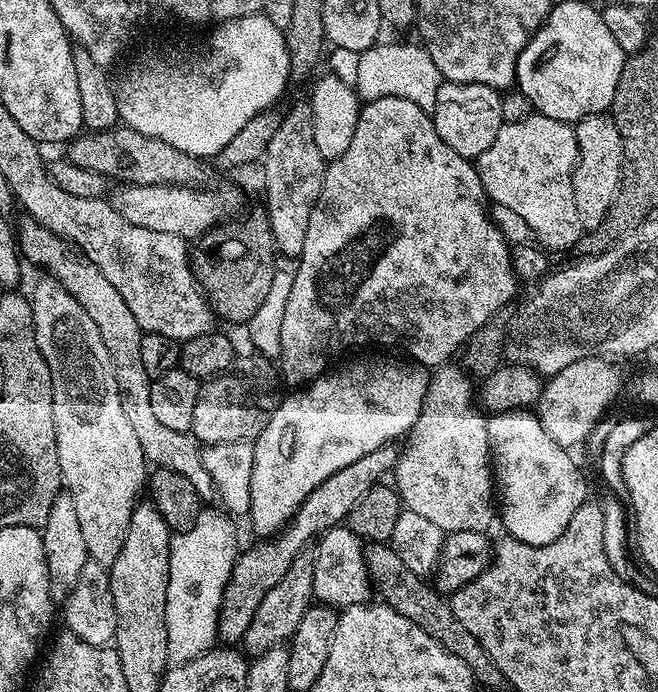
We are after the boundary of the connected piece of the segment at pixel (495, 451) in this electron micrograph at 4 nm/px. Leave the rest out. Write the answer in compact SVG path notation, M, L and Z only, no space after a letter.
M517 410L515 412L498 412L487 417L488 421L488 450L490 453L490 467L494 477L495 487L498 489L498 520L504 523L504 528L511 539L518 542L526 542L530 546L546 546L550 542L554 542L562 534L562 530L566 530L566 526L570 522L570 518L574 518L574 510L578 510L578 506L582 506L589 499L588 484L584 481L584 476L580 473L578 465L572 461L573 453L569 449L558 446L558 442L554 442L554 438L550 438L550 434L546 434L546 430L542 426L539 415L532 410Z

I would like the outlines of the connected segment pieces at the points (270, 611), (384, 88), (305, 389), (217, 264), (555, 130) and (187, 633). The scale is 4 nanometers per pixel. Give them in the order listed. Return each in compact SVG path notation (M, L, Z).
M312 550L299 552L294 562L290 562L290 570L282 574L282 578L275 586L270 586L270 590L266 590L266 598L262 598L258 610L254 610L254 618L242 641L243 651L249 657L258 657L266 650L281 647L285 642L291 641L294 630L298 630L298 622L302 622L302 614L306 614L306 610L314 604L312 587L315 557L315 551Z
M377 42L360 53L358 58L358 74L354 81L356 95L361 101L378 100L380 98L406 98L406 102L414 102L414 106L422 106L431 110L436 104L436 95L442 83L440 72L430 54L419 43L384 44Z
M404 358L399 359L356 360L353 364L346 365L345 368L333 367L325 372L323 376L319 376L317 380L312 381L311 384L303 385L299 390L293 391L296 392L293 396L288 396L285 400L283 397L277 403L276 409L272 411L270 422L266 422L266 430L262 430L262 434L258 434L258 438L252 444L254 450L254 474L250 474L250 510L247 519L252 520L252 528L258 535L268 536L264 538L275 537L283 529L284 525L292 519L292 515L302 506L302 502L306 502L306 498L310 498L310 494L314 490L318 490L318 486L322 486L322 482L326 482L326 478L330 478L330 474L338 474L338 470L350 466L350 462L358 462L358 458L362 458L362 454L370 454L370 450L378 450L378 446L390 444L407 437L424 405L424 399L428 393L430 372L423 364L409 362Z
M260 210L253 220L244 220L234 225L228 233L220 231L204 233L199 243L191 249L192 273L200 283L204 299L208 301L213 313L219 319L221 316L228 324L244 326L265 301L278 269L278 253L276 243L272 241L272 227L267 211Z
M533 114L524 121L504 123L498 130L494 142L482 155L475 157L476 172L484 187L487 199L493 205L509 207L526 220L533 237L545 249L560 252L563 248L575 249L577 244L580 219L578 206L574 206L574 182L572 175L576 169L578 146L576 145L576 130L571 123L555 120L549 116Z
M203 510L198 514L194 526L185 532L173 535L170 546L170 582L166 586L166 650L169 661L173 665L185 664L198 658L203 652L211 652L218 637L218 610L222 606L222 598L226 586L230 582L230 574L236 565L236 558L241 551L242 543L236 537L236 528L231 519L223 511L209 512Z

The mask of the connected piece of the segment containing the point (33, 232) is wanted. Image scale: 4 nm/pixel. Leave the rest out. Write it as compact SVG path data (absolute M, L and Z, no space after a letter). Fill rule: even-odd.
M24 218L20 228L18 224L18 247L23 259L40 268L45 268L47 275L57 280L74 298L78 298L78 306L94 318L94 326L98 326L98 334L102 334L102 342L106 342L106 350L110 350L110 362L114 366L114 378L118 382L118 390L122 398L122 410L126 410L126 419L138 437L138 446L142 446L142 454L149 465L157 469L165 468L182 474L194 486L200 499L204 502L211 501L216 494L216 487L206 474L202 448L189 433L170 430L154 414L154 406L150 406L150 390L152 381L142 366L142 342L138 318L130 314L130 306L122 302L122 294L114 290L114 286L106 280L106 274L94 266L88 257L70 240L54 234L37 220Z

